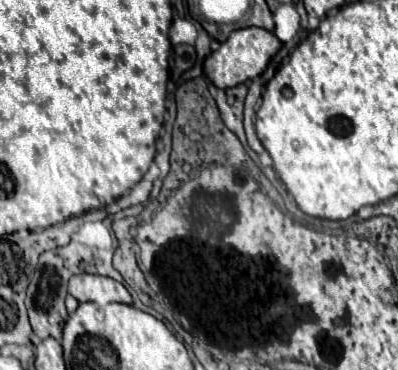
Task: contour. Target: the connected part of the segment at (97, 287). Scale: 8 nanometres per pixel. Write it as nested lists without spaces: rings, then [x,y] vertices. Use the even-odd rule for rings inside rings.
[[[77,274],[69,280],[69,294],[75,296],[79,302],[95,302],[95,304],[109,304],[109,302],[123,302],[131,304],[131,294],[127,288],[107,276],[97,274]]]

